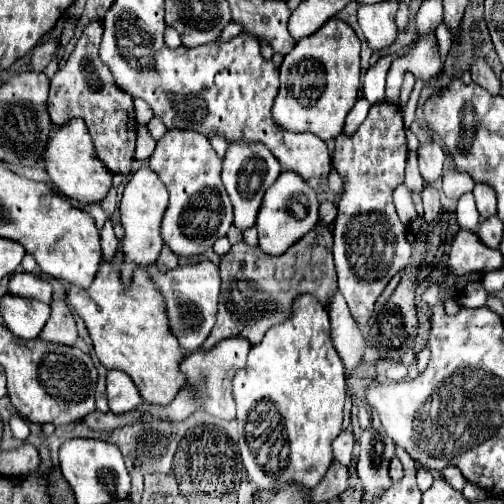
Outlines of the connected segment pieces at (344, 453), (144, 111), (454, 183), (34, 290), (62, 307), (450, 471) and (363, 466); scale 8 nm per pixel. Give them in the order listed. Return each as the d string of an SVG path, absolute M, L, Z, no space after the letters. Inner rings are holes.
M344 430L334 442L332 442L332 450L334 450L334 460L348 466L352 462L352 446L354 446L354 436L350 430Z
M135 98L134 103L134 115L137 124L147 125L148 122L154 117L151 108L144 100Z
M448 170L444 174L444 186L442 186L442 190L444 190L446 196L458 200L462 194L472 192L472 188L474 188L474 180L466 172Z
M18 272L10 278L8 282L8 292L12 296L24 296L24 298L36 298L40 302L50 302L52 296L52 286L38 278L36 274L28 274L28 272Z
M52 302L52 314L38 338L46 342L56 342L56 344L68 344L68 346L76 342L78 338L76 322L64 302Z
M448 466L443 470L444 478L456 490L462 490L466 486L466 480L462 476L462 472L456 466Z
M372 410L372 428L364 430L360 436L360 452L356 470L362 480L362 498L372 500L382 490L390 486L388 464L394 456L394 442L386 436L380 418Z

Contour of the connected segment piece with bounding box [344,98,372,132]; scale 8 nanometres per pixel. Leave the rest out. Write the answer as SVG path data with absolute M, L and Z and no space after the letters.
M360 98L358 102L356 102L356 106L352 108L352 112L348 114L348 118L346 118L346 124L344 124L344 132L352 132L352 126L356 128L362 120L364 120L364 116L368 114L368 108L370 108L372 104L366 100L366 98Z

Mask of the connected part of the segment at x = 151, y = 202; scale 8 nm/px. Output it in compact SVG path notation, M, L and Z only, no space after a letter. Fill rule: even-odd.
M142 166L140 170L136 170L130 176L128 184L124 186L122 200L120 200L120 216L126 232L122 250L126 252L128 268L132 268L132 264L146 266L158 260L158 254L164 246L164 240L160 234L160 222L166 206L168 206L168 190L164 188L164 182L160 180L160 176L156 176L156 172L152 172L148 166Z

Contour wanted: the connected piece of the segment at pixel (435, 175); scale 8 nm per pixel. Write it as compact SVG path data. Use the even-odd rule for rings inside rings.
M426 142L418 148L418 166L420 174L426 184L438 184L442 180L442 168L444 168L444 152L438 142Z

